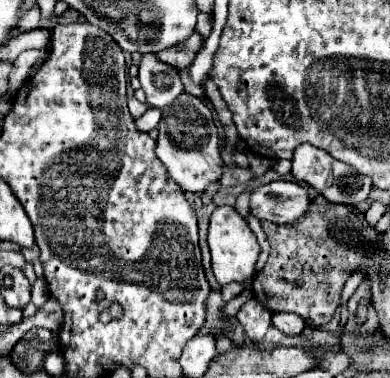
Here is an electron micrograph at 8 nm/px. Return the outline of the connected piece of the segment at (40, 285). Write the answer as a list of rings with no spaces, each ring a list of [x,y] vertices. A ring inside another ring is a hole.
[[[38,277],[32,283],[32,303],[38,305],[38,307],[42,307],[46,301],[48,301],[48,285],[46,285],[44,277]]]

